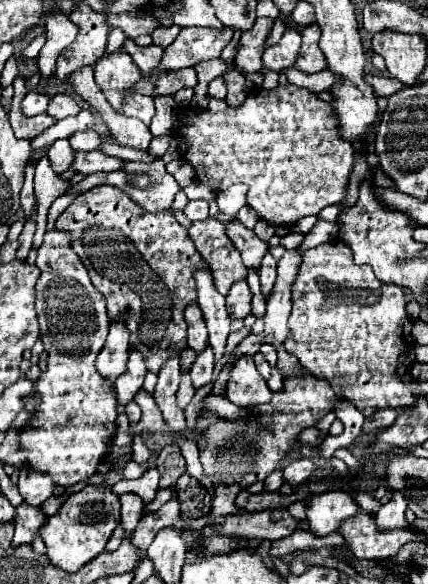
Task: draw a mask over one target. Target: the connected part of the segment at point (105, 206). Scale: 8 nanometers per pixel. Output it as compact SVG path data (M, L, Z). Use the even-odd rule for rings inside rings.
M95 186L93 190L87 190L85 194L77 196L75 202L69 206L69 212L63 212L57 218L57 228L65 228L71 232L73 238L73 250L83 258L83 264L89 270L89 276L93 280L93 286L105 296L107 300L107 316L109 322L123 322L131 334L129 346L137 352L143 354L143 360L147 364L149 372L159 374L163 362L171 358L171 354L179 356L187 348L187 324L185 324L185 306L197 304L197 294L195 294L195 262L199 262L199 254L195 244L189 238L187 228L183 228L171 210L167 212L157 212L149 214L131 198L121 192L115 186ZM87 228L115 228L119 230L117 234L117 244L111 238L95 238L95 254L85 252L85 240L83 232Z

